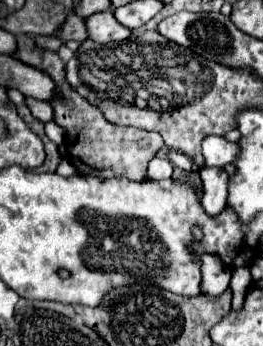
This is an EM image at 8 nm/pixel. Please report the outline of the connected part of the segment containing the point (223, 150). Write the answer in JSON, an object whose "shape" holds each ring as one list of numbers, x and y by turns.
{"shape":[[207,136,203,140,203,156,205,166,223,168,225,164,233,164,235,158,239,158,239,144,229,142,223,136]]}

